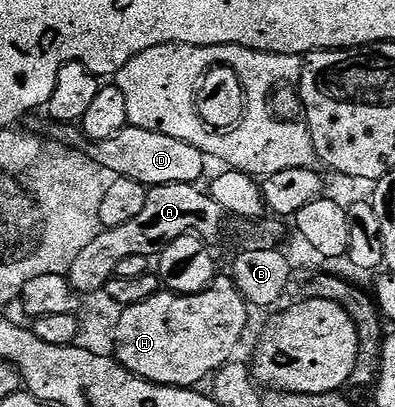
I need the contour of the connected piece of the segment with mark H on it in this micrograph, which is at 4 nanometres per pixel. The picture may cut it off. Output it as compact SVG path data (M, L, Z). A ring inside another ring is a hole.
M218 277L205 290L197 294L174 294L159 292L134 306L122 309L119 328L117 329L117 363L127 368L135 376L160 386L183 386L197 388L204 378L212 379L223 366L228 366L238 353L237 345L248 322L250 305L237 291L232 277Z

